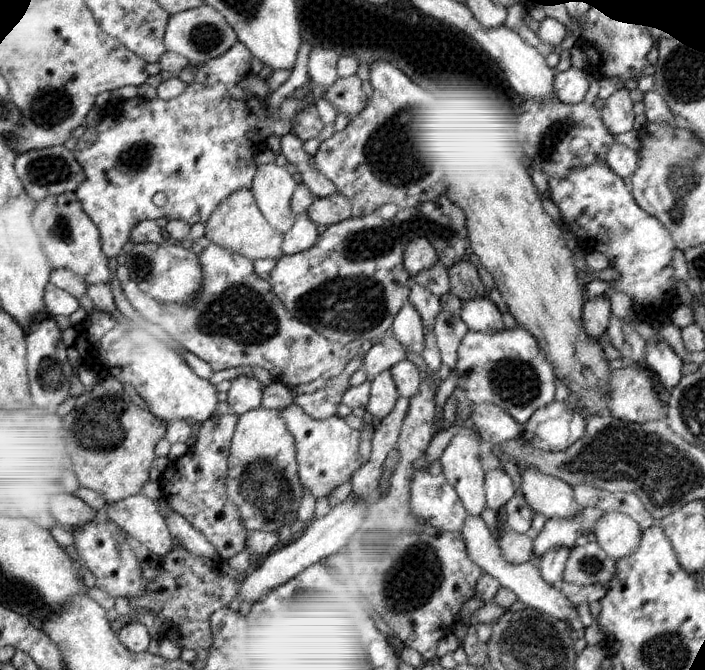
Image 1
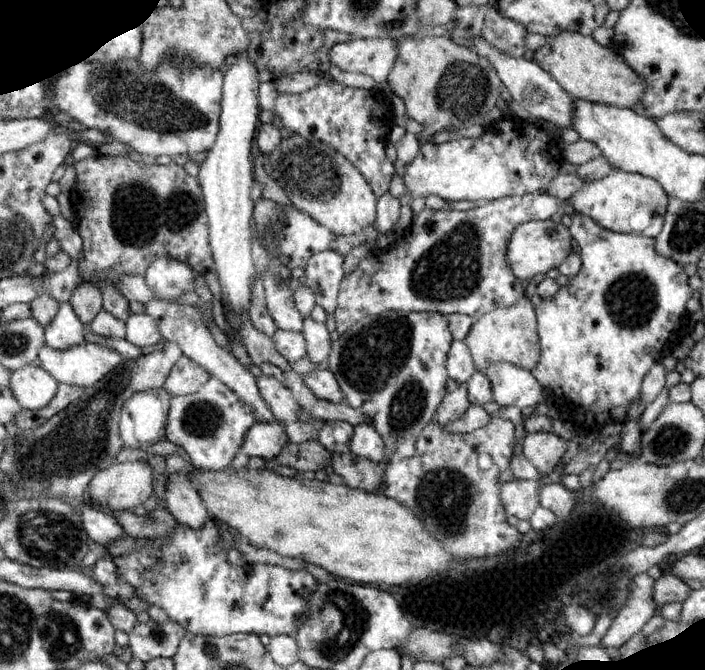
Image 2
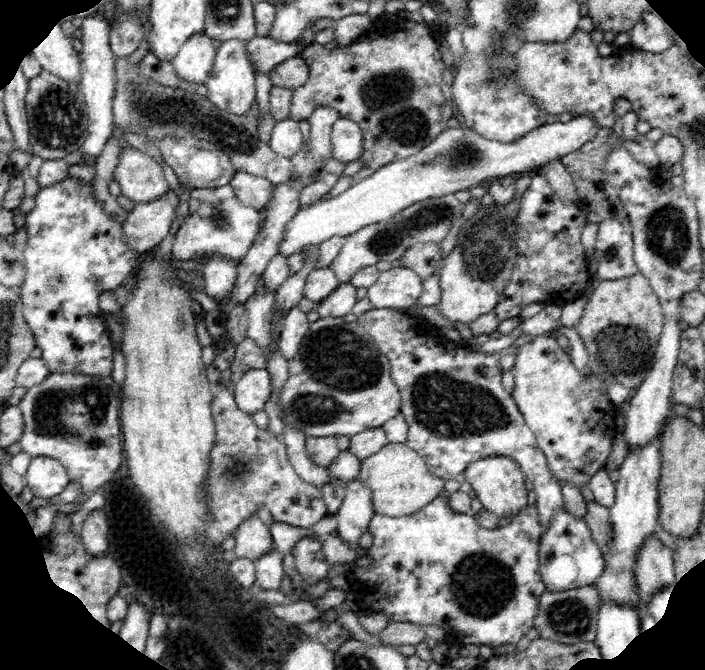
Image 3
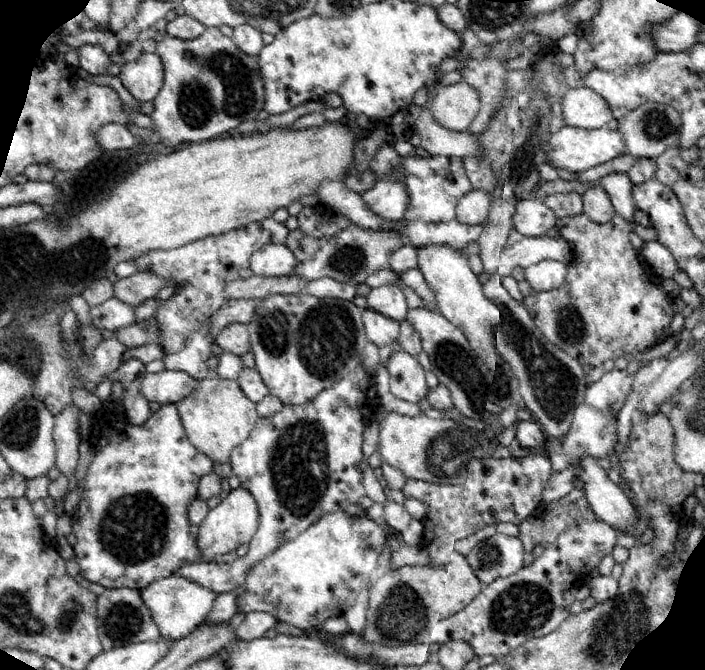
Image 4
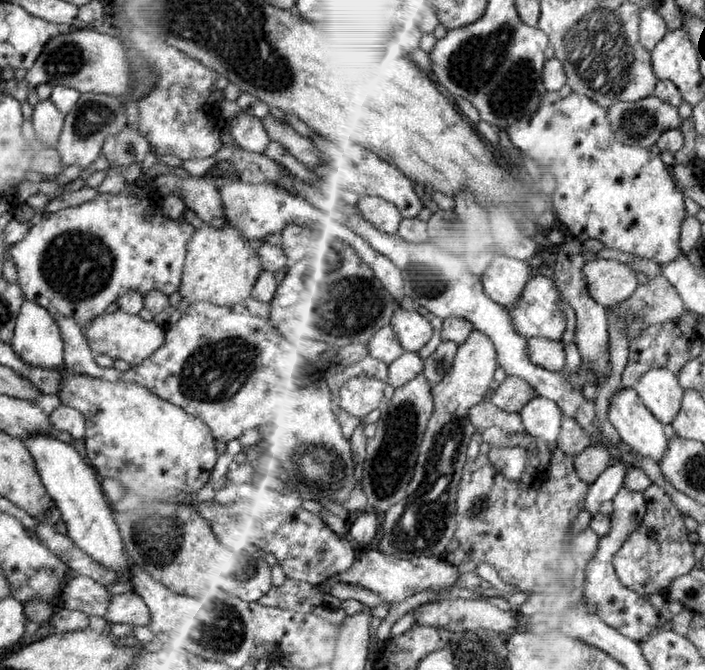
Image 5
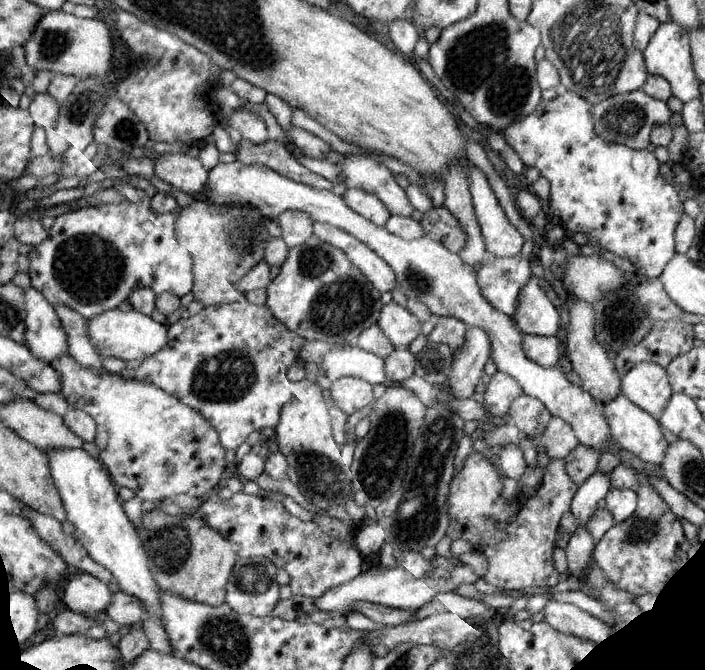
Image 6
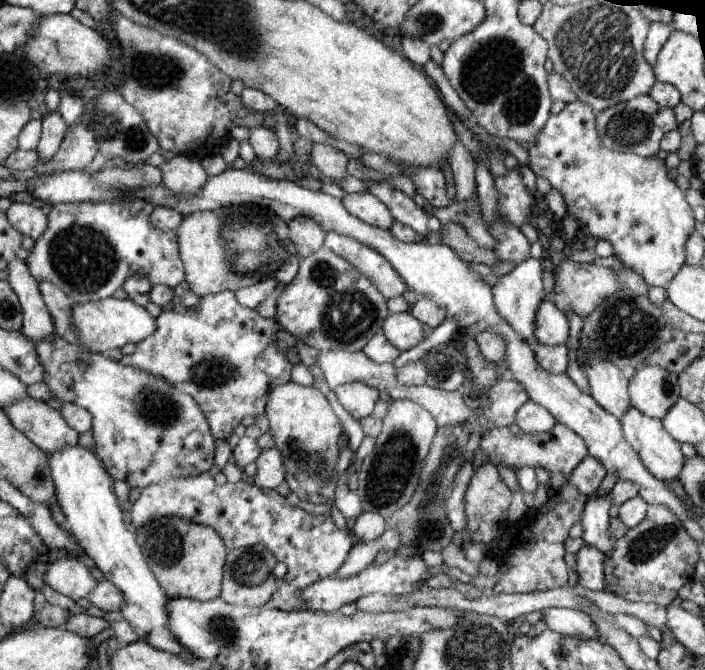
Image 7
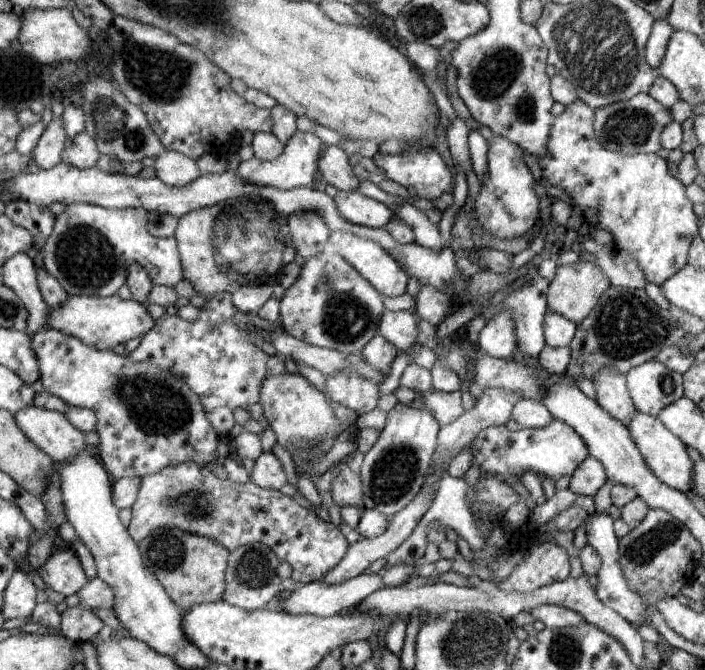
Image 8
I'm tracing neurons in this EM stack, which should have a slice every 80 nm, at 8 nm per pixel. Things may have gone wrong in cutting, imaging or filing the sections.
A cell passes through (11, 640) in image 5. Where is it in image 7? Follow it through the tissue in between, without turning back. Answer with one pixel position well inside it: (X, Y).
(16, 608)

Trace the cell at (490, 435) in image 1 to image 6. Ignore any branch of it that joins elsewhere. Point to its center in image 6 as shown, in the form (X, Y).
(543, 350)

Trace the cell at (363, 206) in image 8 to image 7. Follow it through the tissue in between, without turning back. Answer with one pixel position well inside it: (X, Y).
(367, 207)

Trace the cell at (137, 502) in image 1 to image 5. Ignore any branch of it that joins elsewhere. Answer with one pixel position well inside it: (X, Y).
(243, 572)

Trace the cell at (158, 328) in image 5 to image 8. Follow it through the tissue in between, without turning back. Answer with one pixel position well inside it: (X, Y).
(103, 323)

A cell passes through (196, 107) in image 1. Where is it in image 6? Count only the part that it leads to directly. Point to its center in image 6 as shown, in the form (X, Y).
(96, 259)

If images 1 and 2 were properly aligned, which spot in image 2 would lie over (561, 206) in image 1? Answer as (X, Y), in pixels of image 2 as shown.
(298, 574)

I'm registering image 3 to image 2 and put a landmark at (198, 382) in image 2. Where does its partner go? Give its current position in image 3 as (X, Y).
(256, 206)

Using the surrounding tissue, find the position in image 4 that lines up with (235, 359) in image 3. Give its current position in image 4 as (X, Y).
(301, 236)

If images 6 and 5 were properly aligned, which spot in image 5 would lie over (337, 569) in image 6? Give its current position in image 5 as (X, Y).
(331, 554)

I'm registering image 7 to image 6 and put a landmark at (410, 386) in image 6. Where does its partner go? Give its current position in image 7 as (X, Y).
(418, 395)

